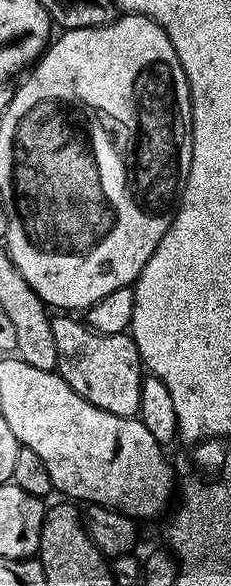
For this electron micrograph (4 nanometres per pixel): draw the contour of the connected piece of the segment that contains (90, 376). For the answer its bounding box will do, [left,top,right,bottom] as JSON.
[51,315,143,417]

